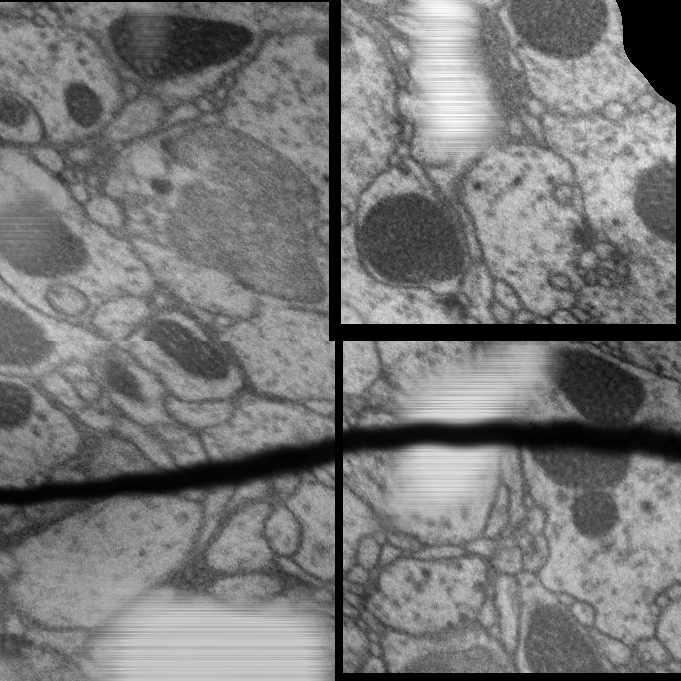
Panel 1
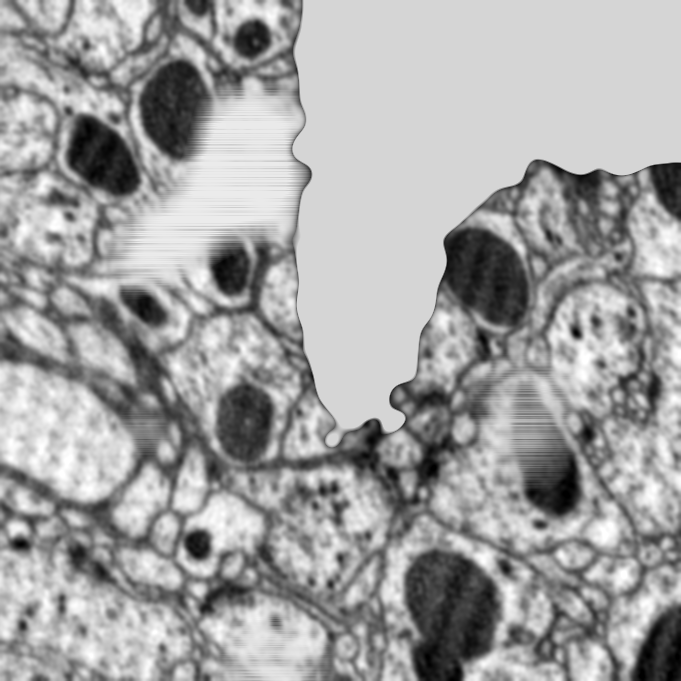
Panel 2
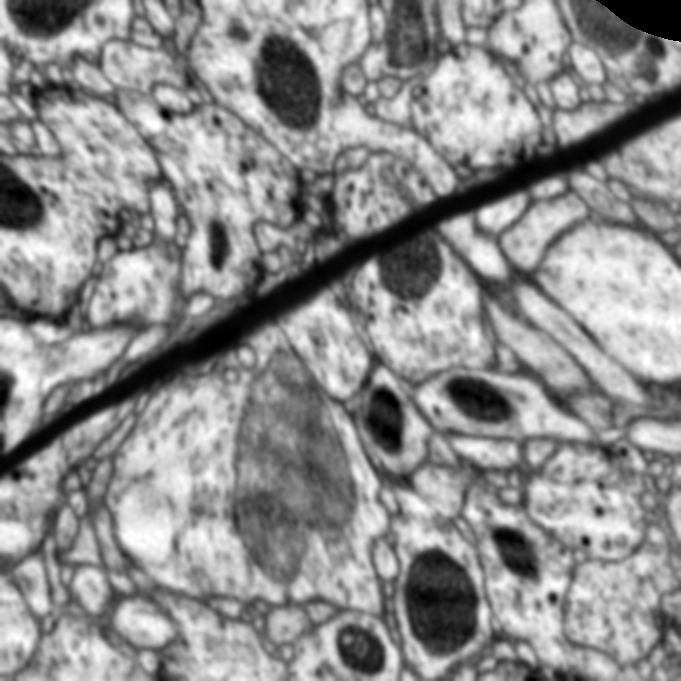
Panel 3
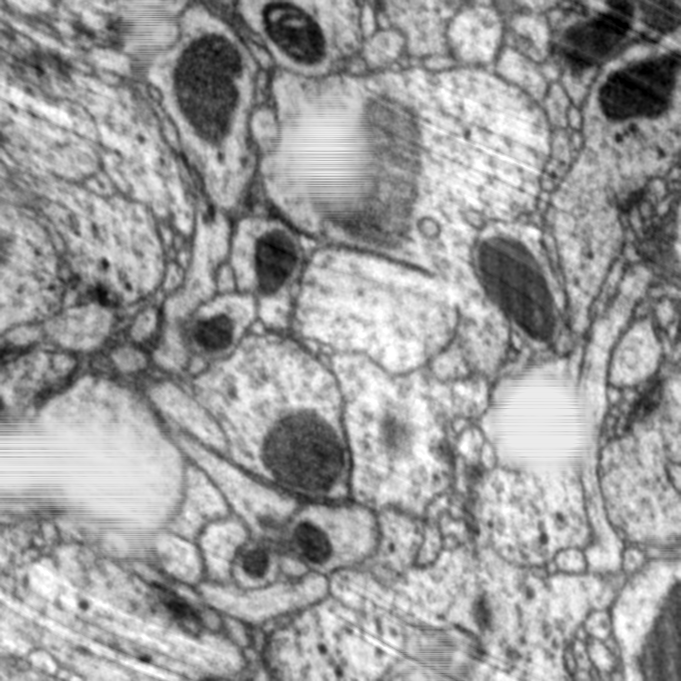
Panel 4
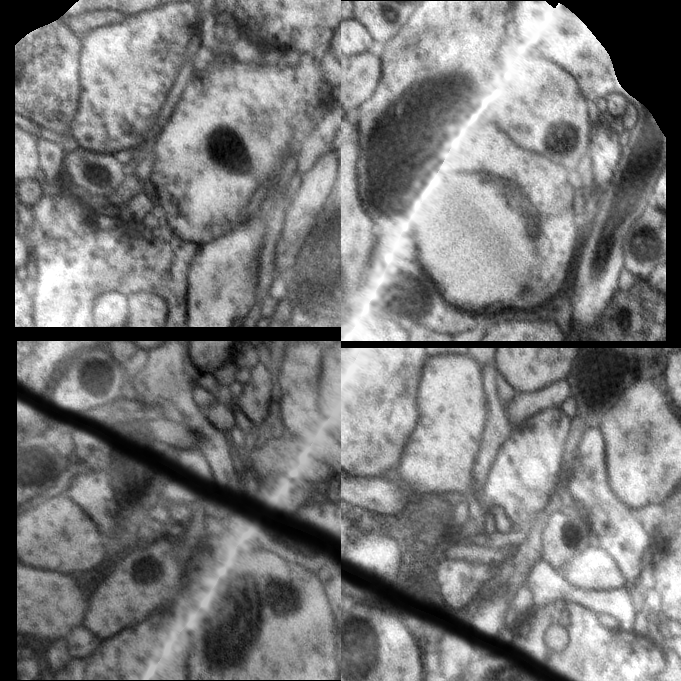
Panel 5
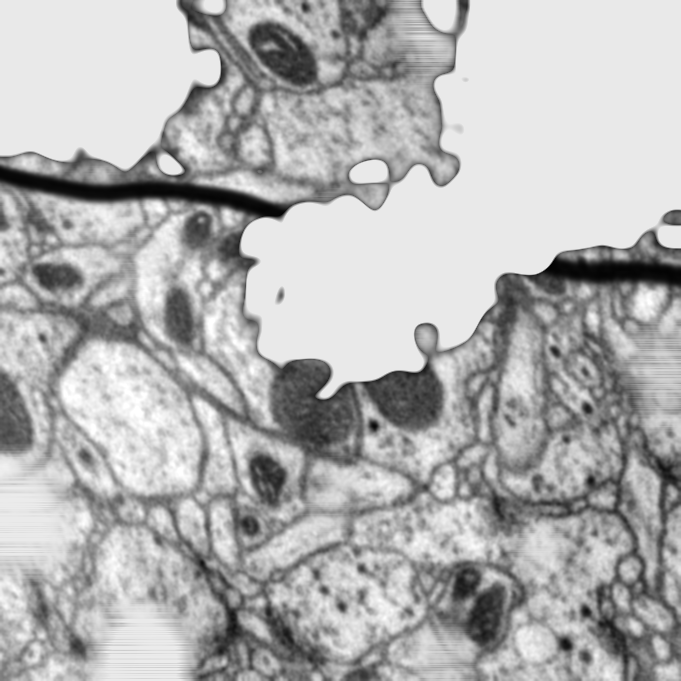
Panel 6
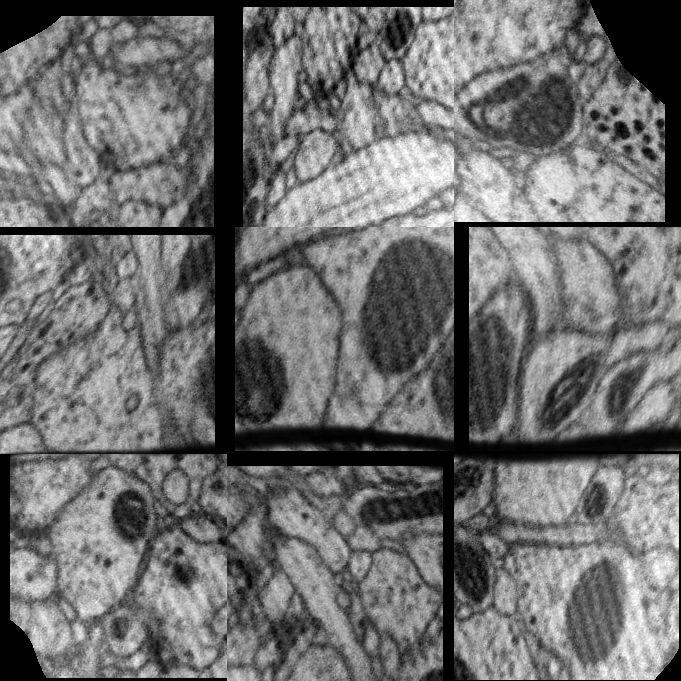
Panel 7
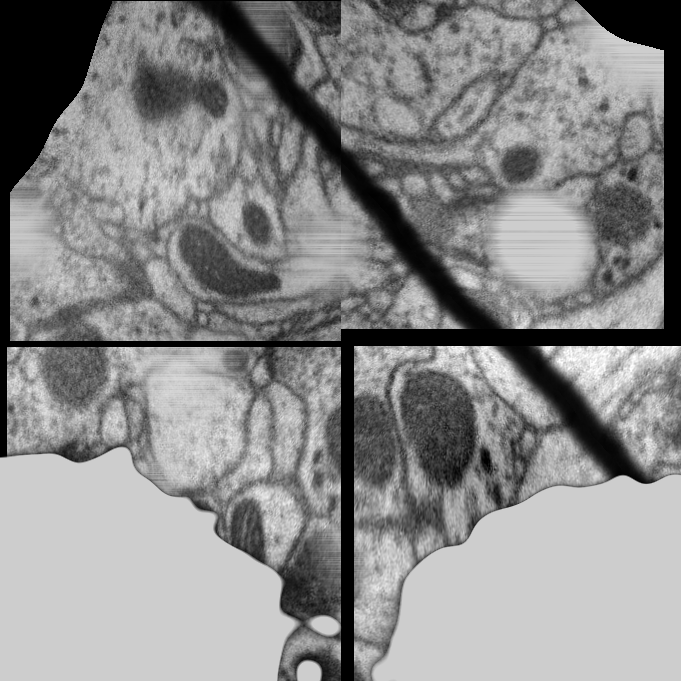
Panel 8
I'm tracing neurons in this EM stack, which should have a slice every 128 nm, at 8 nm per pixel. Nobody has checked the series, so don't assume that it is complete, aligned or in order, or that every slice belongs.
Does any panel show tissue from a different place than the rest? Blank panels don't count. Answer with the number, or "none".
5

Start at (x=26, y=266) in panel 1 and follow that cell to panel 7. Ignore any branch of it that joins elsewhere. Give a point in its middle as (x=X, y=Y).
(x=188, y=575)

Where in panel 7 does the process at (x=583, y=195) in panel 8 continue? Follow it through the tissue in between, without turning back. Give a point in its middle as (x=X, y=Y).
(x=21, y=442)

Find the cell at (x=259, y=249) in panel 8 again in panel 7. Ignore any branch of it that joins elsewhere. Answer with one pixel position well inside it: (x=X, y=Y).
(x=399, y=599)

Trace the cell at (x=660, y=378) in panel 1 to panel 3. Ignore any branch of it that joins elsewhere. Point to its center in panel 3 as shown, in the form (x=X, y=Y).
(x=218, y=169)

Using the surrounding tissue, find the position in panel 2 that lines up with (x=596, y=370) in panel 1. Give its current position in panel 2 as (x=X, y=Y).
(x=568, y=471)

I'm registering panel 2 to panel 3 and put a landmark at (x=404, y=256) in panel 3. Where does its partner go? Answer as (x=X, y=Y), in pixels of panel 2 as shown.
(x=254, y=432)

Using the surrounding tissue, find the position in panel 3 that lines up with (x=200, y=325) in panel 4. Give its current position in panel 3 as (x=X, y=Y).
(x=467, y=410)

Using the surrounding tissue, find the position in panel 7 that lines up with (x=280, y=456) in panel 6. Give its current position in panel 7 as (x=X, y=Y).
(x=533, y=397)

